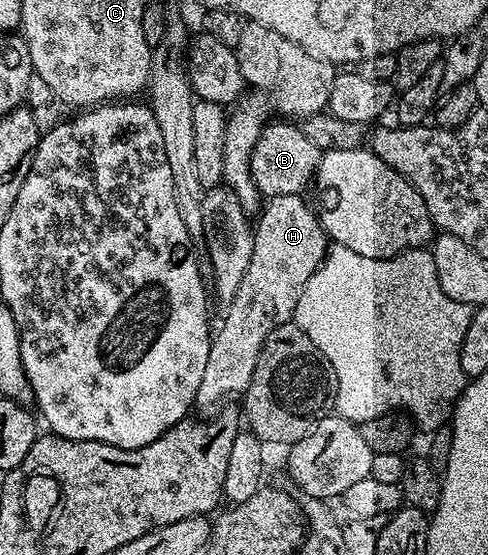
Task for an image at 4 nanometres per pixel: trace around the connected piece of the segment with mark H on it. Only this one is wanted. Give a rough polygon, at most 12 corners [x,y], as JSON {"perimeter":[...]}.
{"perimeter":[[302,194],[253,223],[244,280],[211,337],[194,406],[248,388],[328,249]]}

